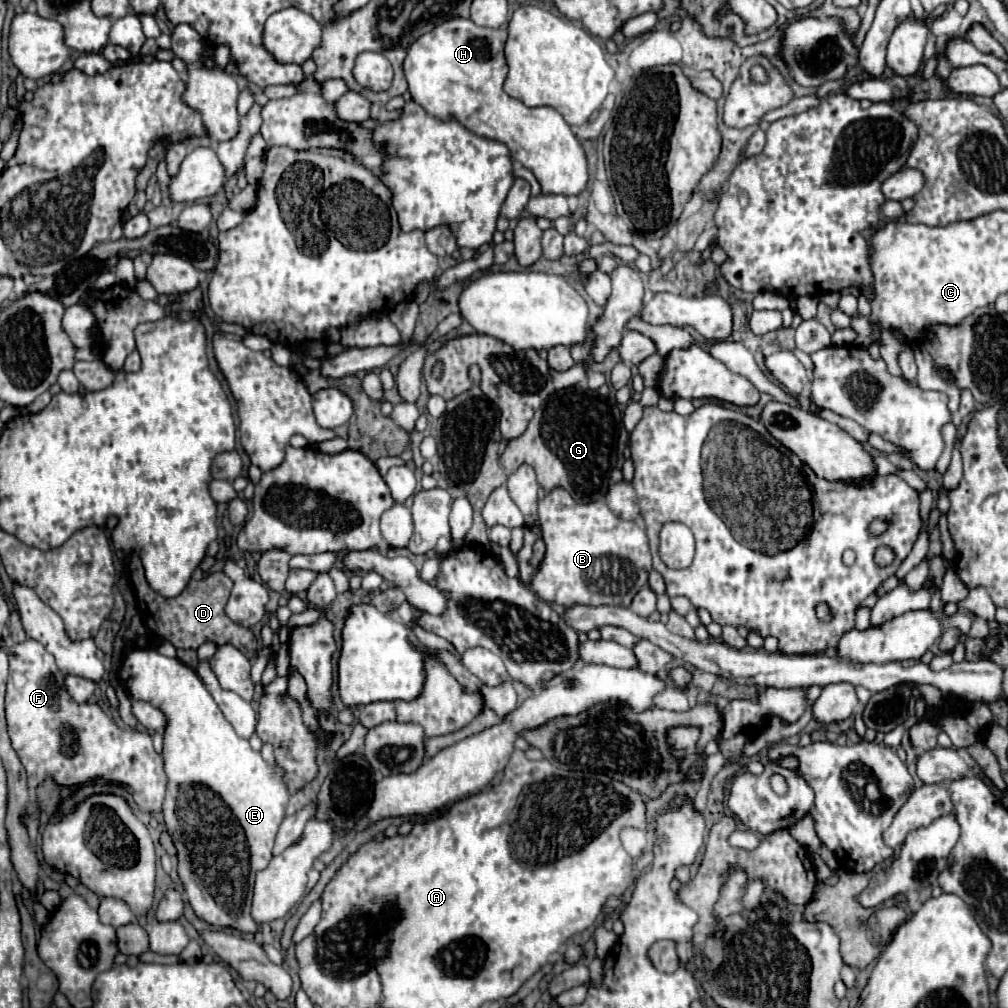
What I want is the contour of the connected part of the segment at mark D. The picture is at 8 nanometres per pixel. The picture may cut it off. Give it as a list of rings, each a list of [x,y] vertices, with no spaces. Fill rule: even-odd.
[[[129,554],[127,570],[129,570],[129,580],[135,588],[139,614],[141,614],[145,626],[151,632],[169,640],[175,648],[197,650],[203,642],[213,642],[217,646],[221,646],[221,644],[243,646],[243,638],[253,636],[249,628],[243,628],[243,626],[235,624],[233,620],[229,620],[229,616],[225,616],[225,604],[227,604],[231,588],[233,588],[233,582],[229,580],[229,576],[225,576],[225,572],[213,572],[199,582],[191,580],[187,584],[187,588],[177,598],[163,598],[149,588],[147,580],[145,580],[145,574],[143,574],[141,560],[139,560],[137,554]]]

